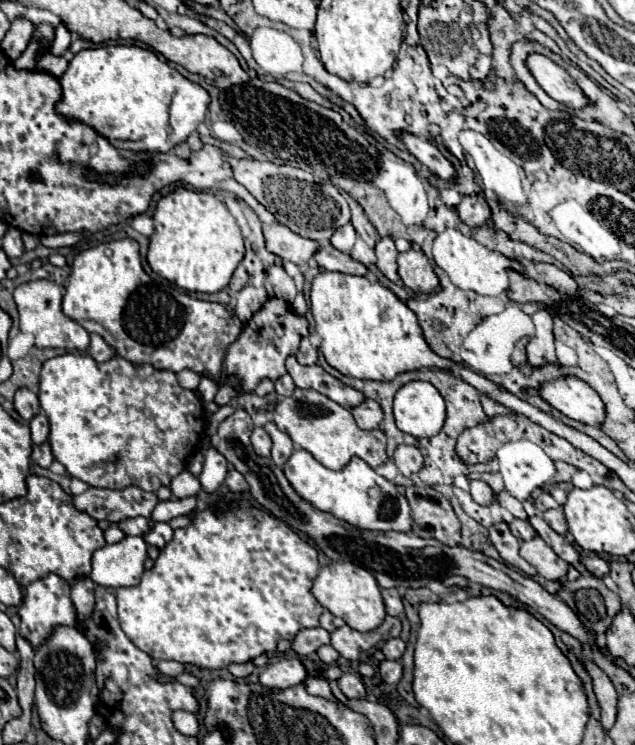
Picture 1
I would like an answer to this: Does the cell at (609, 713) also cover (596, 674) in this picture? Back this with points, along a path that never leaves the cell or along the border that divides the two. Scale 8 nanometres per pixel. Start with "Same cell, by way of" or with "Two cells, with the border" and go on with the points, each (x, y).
Same cell, by way of (606, 693)

